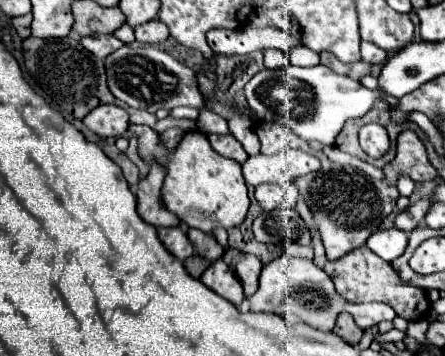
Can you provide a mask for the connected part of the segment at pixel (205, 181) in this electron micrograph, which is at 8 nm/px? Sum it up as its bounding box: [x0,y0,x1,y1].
[129,123,249,232]

